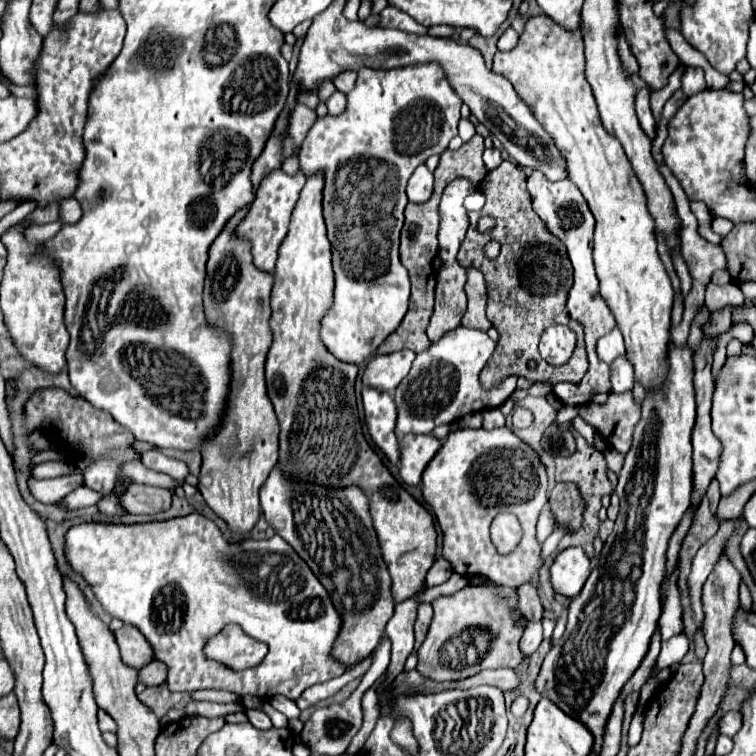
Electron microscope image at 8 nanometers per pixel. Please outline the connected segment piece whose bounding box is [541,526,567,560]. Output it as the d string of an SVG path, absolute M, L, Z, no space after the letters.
M559 526L552 532L552 534L545 540L542 545L542 560L546 560L557 548L560 540L567 534L567 528Z

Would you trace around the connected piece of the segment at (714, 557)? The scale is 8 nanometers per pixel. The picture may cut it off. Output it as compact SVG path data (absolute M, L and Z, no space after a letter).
M720 520L720 528L718 532L712 536L712 540L708 540L698 554L692 560L692 572L688 578L690 584L690 594L692 594L692 610L694 610L694 618L698 624L702 624L702 606L700 606L700 596L702 596L702 584L706 582L706 578L710 576L710 572L714 570L716 562L720 560L726 540L732 536L734 532L734 520Z

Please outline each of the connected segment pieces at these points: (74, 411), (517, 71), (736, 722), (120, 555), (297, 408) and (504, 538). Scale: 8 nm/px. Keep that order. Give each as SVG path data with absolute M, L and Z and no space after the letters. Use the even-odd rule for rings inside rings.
M46 388L36 392L28 404L26 404L26 428L28 430L36 430L40 428L40 424L46 420L50 420L54 424L54 428L58 430L62 442L66 446L72 444L80 444L78 452L80 456L92 456L94 462L88 466L88 470L84 472L84 484L92 490L98 490L104 494L104 498L98 502L98 508L102 514L122 514L124 510L120 508L120 500L116 496L112 496L112 490L118 482L118 470L120 464L138 458L140 454L132 448L134 436L128 428L122 428L114 418L110 418L108 412L102 412L100 408L94 408L88 400L84 398L74 398L70 396L66 390L62 388Z
M546 14L534 16L528 20L516 48L512 48L510 52L496 52L492 70L496 74L506 76L514 84L520 98L530 104L534 116L546 126L546 132L554 138L558 150L562 150L562 156L566 158L568 164L568 178L578 186L596 218L594 264L600 280L600 294L606 300L608 308L612 310L616 324L626 340L626 358L636 372L636 382L644 386L644 390L662 390L670 368L668 342L670 342L670 312L674 290L656 250L654 218L648 212L644 188L636 178L618 138L608 134L606 128L602 126L592 88L584 76L582 34L560 28Z
M726 712L720 720L720 732L726 736L734 736L738 734L738 730L742 728L742 714L740 712Z
M188 514L182 518L172 518L172 520L164 520L164 522L146 522L146 524L100 524L100 522L88 522L88 524L80 524L80 526L72 526L66 534L66 556L72 564L74 570L78 570L92 586L96 598L100 600L100 604L104 606L104 610L108 610L114 618L120 618L126 624L138 626L138 630L142 630L142 634L146 634L148 642L154 646L156 652L156 660L162 660L168 666L168 688L172 692L196 692L196 690L206 690L206 688L214 688L214 690L228 690L228 692L236 692L240 696L252 694L258 698L272 698L274 694L284 694L286 698L298 700L300 694L318 684L318 682L326 682L332 680L336 676L342 676L348 666L338 662L332 656L332 646L340 634L342 628L342 618L336 612L330 594L326 592L326 588L322 588L320 580L312 574L312 570L308 568L308 564L280 538L280 536L272 536L270 540L246 540L244 544L230 544L226 540L226 536L218 530L218 526L204 518L202 514ZM226 624L238 624L242 626L242 630L246 634L250 634L252 638L266 642L268 644L268 656L262 660L262 664L258 668L250 668L250 670L242 670L242 672L234 672L226 666L218 666L218 662L210 662L204 654L202 654L202 646L206 644L206 640L214 634L218 634Z
M314 176L306 180L274 268L270 318L274 340L266 358L266 386L280 422L278 466L288 478L324 480L322 484L334 486L356 484L366 492L392 576L394 600L404 602L426 584L426 572L436 560L438 532L432 514L396 482L364 436L354 394L358 366L334 358L320 340L320 322L332 298L334 270L322 218L322 176Z
M498 514L492 522L492 542L500 554L510 554L522 538L522 526L514 514Z

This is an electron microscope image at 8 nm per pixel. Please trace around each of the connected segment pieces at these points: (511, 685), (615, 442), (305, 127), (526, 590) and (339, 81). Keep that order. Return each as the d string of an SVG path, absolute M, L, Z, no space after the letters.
M498 668L498 670L484 670L484 684L498 686L502 692L512 692L520 686L520 680L514 670L510 668Z
M610 394L606 404L580 406L580 416L600 432L610 432L608 442L618 452L630 450L630 438L640 422L640 406L632 394Z
M298 104L294 108L294 114L290 116L290 136L294 140L294 144L300 148L300 144L306 138L306 132L310 130L310 126L316 122L316 112L304 104Z
M526 583L517 588L517 593L518 606L522 614L529 621L541 621L544 609L536 589L530 583Z
M342 72L342 74L334 80L334 85L340 92L348 94L348 92L354 88L354 82L356 82L356 72Z

